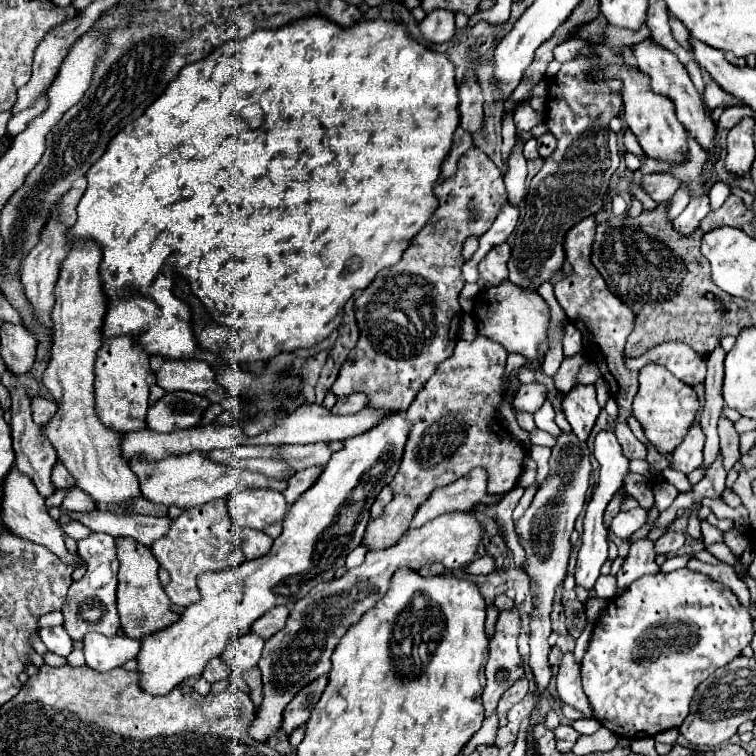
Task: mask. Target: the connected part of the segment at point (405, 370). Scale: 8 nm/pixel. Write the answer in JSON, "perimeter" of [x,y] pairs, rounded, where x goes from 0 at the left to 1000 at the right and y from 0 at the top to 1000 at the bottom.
{"perimeter":[[[622,196],[608,206],[606,228],[579,243],[574,249],[574,259],[579,262],[577,280],[545,315],[529,347],[519,354],[508,354],[468,397],[476,447],[474,455],[463,463],[460,476],[450,487],[450,495],[439,511],[439,521],[447,526],[468,521],[468,516],[481,516],[481,521],[487,521],[487,537],[492,540],[540,542],[550,521],[561,513],[561,505],[566,505],[566,500],[577,492],[577,484],[595,474],[601,466],[601,458],[606,452],[606,429],[611,418],[606,402],[606,389],[614,378],[614,368],[608,360],[614,349],[611,323],[619,312],[638,312],[651,299],[672,262],[664,228],[635,196]]]}

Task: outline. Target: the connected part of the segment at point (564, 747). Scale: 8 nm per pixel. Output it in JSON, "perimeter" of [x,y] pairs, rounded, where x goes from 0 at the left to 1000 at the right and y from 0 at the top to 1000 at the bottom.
{"perimeter":[[[738,960],[733,963],[733,974],[735,974],[735,984],[741,995],[754,995],[757,987],[762,984],[762,979],[770,974],[767,968],[762,968],[757,960]]]}

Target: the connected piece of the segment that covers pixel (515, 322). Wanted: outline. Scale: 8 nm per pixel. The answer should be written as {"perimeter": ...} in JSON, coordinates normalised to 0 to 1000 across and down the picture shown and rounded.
{"perimeter":[[[667,370],[661,378],[646,381],[635,392],[635,405],[640,415],[630,415],[630,429],[632,429],[632,442],[664,455],[672,466],[685,466],[696,471],[698,476],[712,471],[714,455],[725,444],[728,434],[728,405],[722,397],[704,384],[688,384],[677,378],[677,373]]]}

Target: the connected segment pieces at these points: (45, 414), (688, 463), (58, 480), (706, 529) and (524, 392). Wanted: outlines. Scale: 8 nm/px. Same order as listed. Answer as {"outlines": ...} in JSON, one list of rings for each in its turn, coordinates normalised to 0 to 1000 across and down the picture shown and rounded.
{"outlines":[[[[42,526],[42,553],[50,563],[61,561],[71,548],[74,548],[77,534],[61,526]]],[[[918,558],[905,582],[899,585],[899,590],[889,598],[889,619],[913,627],[931,608],[929,593],[931,593],[931,569],[926,569],[926,561]]],[[[79,611],[71,616],[69,638],[71,638],[74,646],[93,646],[93,643],[98,643],[95,627],[90,627],[90,622],[85,622],[85,614],[79,614]]],[[[929,688],[929,709],[931,709],[931,717],[934,717],[934,720],[942,720],[942,717],[958,717],[958,704],[950,701],[947,696],[937,693],[934,688]]],[[[704,505],[704,508],[690,508],[683,519],[683,526],[680,526],[680,537],[685,542],[696,542],[696,545],[709,545],[720,529],[722,529],[722,511],[714,508],[714,505]]]]}

